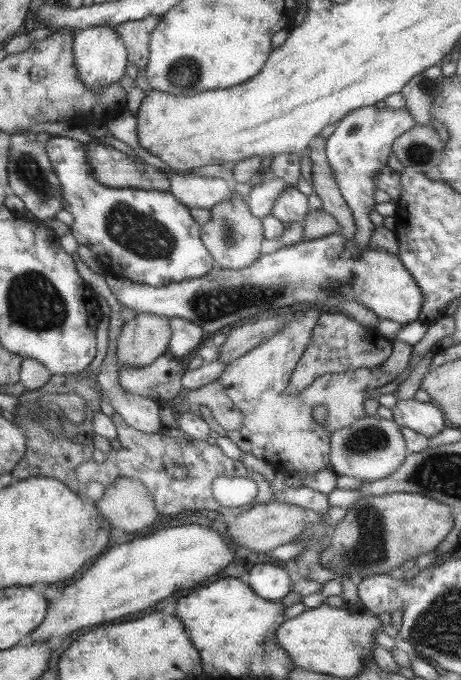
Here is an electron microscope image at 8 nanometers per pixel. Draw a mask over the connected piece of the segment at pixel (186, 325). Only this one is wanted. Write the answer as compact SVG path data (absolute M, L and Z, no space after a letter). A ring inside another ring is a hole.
M177 317L170 318L169 330L171 337L167 353L173 356L185 356L204 345L202 339L204 330L191 321Z

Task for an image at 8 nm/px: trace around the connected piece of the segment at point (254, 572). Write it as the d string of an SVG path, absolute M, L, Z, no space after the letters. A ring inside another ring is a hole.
M255 564L249 570L247 584L259 598L279 601L291 588L289 571L290 568L285 565L277 568L273 564Z

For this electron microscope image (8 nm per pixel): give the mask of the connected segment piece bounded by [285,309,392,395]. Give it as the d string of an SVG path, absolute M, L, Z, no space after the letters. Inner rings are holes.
M323 309L313 327L311 340L294 367L285 393L290 395L301 393L301 390L316 379L328 377L331 374L342 374L359 368L380 367L391 352L391 340L383 337L377 329L363 327L343 313Z

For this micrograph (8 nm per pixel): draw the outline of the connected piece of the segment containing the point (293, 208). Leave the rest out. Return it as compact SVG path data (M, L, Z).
M285 187L274 200L270 214L281 222L299 221L304 226L308 211L307 196L295 187Z

